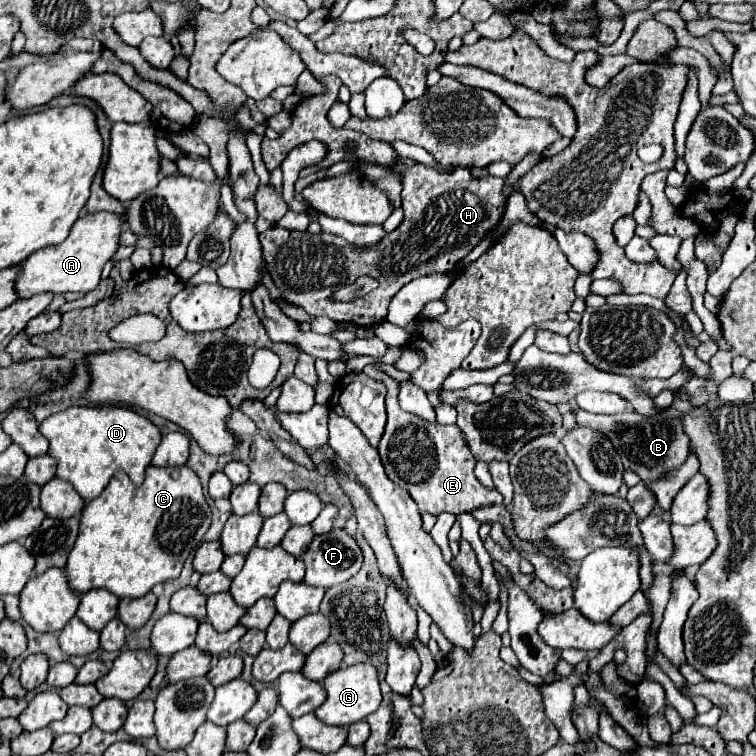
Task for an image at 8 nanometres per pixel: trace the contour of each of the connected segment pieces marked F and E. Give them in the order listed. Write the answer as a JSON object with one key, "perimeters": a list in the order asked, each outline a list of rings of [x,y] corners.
{"perimeters":[[[[333,529],[325,535],[313,537],[309,549],[303,553],[303,561],[305,561],[305,569],[307,569],[303,581],[307,585],[313,585],[313,587],[329,589],[329,587],[341,585],[343,581],[353,577],[361,569],[363,555],[361,555],[361,549],[351,535],[347,535],[343,529]]],[[[367,365],[363,369],[365,375],[375,375],[375,379],[383,381],[383,385],[387,387],[387,427],[385,433],[379,441],[379,455],[385,467],[385,473],[399,485],[405,487],[409,491],[409,495],[415,499],[415,503],[419,505],[421,513],[431,513],[431,515],[439,515],[443,511],[447,513],[463,513],[463,511],[473,511],[479,509],[483,505],[501,505],[503,497],[497,491],[489,491],[485,489],[477,477],[473,475],[473,467],[475,467],[475,457],[473,453],[469,453],[469,447],[465,445],[463,437],[461,437],[461,429],[457,429],[457,425],[431,425],[427,421],[421,421],[421,417],[411,415],[407,411],[403,411],[399,407],[397,395],[399,395],[399,383],[393,381],[389,375],[373,369],[371,365]]]]}

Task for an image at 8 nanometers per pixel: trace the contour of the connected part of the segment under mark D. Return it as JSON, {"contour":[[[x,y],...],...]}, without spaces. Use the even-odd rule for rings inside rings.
{"contour":[[[69,407],[47,417],[39,433],[49,439],[49,455],[57,459],[57,477],[69,481],[85,501],[99,497],[115,471],[125,471],[135,485],[141,485],[145,467],[161,441],[159,429],[149,419],[123,407]]]}

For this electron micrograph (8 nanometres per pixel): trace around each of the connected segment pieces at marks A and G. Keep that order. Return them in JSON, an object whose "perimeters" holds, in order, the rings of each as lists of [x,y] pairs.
{"perimeters":[[[[97,211],[85,217],[79,217],[69,233],[69,237],[61,245],[49,245],[49,249],[41,249],[23,261],[21,275],[17,279],[19,297],[31,297],[37,293],[67,293],[67,291],[93,291],[101,281],[103,265],[117,253],[119,237],[125,227],[125,217],[111,211]]],[[[369,663],[337,669],[329,677],[325,677],[323,687],[327,691],[327,699],[321,707],[315,709],[315,715],[327,725],[339,725],[341,727],[341,725],[357,723],[357,721],[365,719],[369,713],[377,711],[377,707],[381,703],[381,689],[379,689],[379,681],[377,681],[377,671]]]]}

